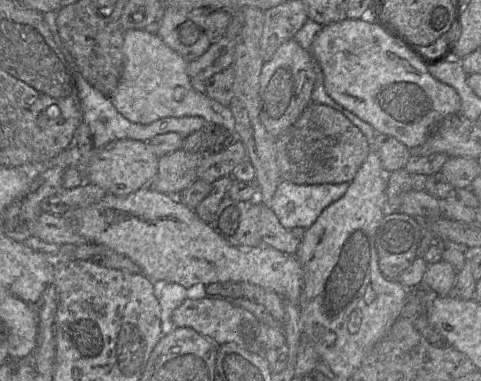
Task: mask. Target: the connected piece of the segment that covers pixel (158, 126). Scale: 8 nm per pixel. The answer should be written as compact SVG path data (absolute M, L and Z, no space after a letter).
M76 65L74 73L83 121L89 125L92 131L94 149L101 149L108 143L119 139L134 139L146 142L152 137L169 132L176 132L185 139L191 133L200 130L207 123L200 116L164 117L149 124L132 122L118 112L109 96L101 93L83 78Z

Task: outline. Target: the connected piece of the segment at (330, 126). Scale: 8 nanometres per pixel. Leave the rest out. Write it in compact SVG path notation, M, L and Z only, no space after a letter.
M314 102L276 138L275 143L282 181L301 185L350 183L370 150L371 143L343 113Z

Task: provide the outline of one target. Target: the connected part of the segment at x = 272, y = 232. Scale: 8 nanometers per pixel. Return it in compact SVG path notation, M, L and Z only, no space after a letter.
M261 204L259 212L259 232L263 244L286 254L295 255L301 241L284 228L273 210L264 204Z

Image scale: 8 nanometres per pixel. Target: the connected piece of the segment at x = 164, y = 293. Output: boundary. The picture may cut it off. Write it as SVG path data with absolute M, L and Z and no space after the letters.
M153 281L153 286L154 294L161 308L161 323L164 334L167 330L171 330L174 327L172 323L173 311L179 307L185 299L194 296L187 288L177 283Z

